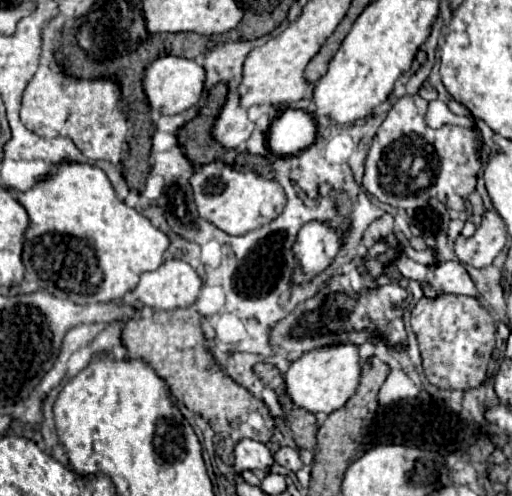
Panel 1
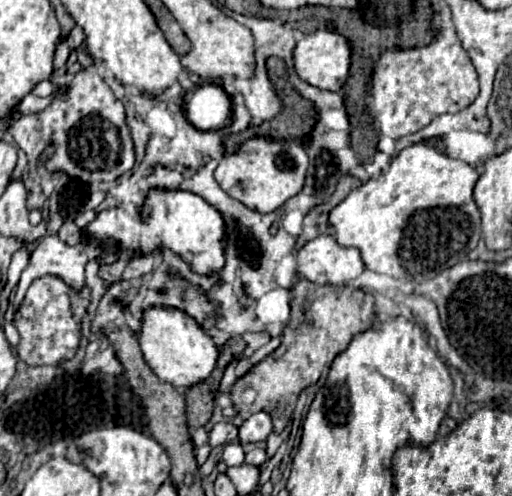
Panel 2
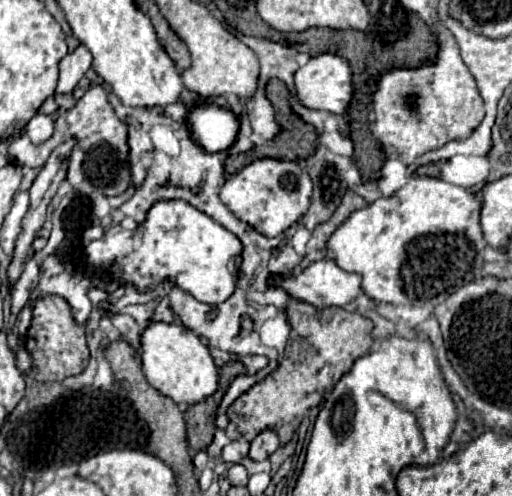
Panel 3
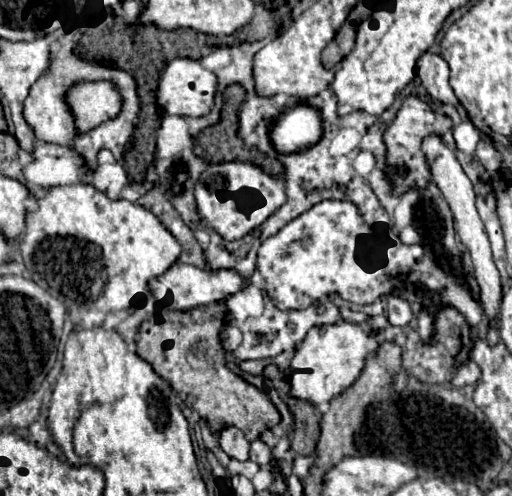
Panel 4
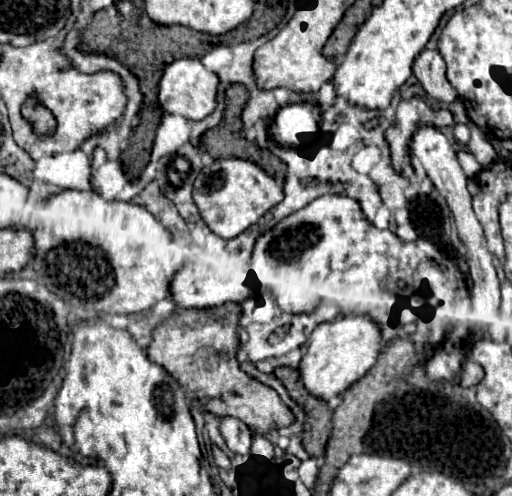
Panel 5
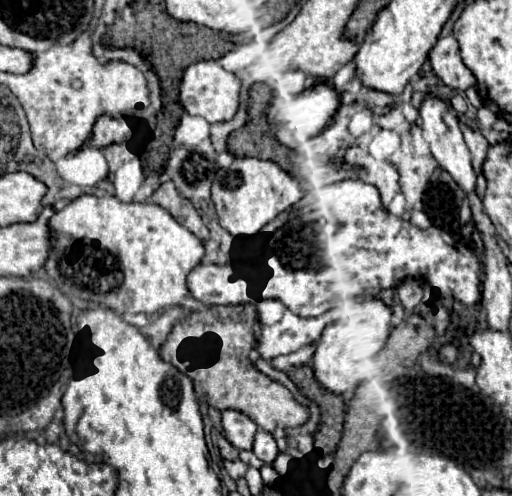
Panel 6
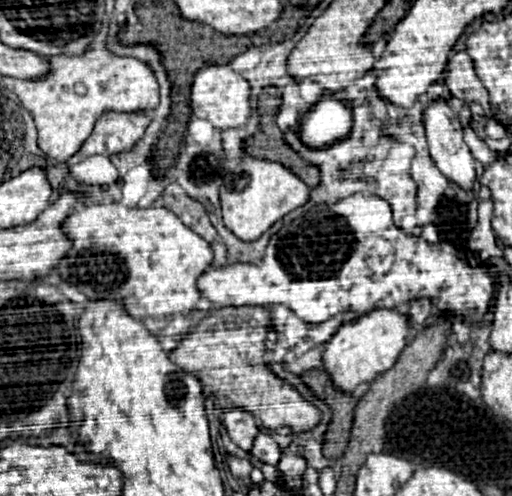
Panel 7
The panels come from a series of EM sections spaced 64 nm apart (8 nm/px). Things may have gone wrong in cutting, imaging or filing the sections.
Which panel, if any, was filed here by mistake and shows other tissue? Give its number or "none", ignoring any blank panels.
none

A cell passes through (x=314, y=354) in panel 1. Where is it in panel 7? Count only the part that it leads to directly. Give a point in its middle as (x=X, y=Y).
(x=360, y=351)

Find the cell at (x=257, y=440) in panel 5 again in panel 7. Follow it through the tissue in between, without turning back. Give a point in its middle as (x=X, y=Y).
(x=266, y=448)

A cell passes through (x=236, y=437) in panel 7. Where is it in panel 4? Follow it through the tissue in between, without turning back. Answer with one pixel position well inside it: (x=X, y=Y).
(x=233, y=442)

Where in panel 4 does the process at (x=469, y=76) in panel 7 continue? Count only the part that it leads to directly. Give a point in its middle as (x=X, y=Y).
(x=434, y=71)

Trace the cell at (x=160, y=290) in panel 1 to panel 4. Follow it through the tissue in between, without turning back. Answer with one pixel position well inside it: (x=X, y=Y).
(x=183, y=287)

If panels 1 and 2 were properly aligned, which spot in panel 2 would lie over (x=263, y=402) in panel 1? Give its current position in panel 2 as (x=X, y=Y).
(x=243, y=379)

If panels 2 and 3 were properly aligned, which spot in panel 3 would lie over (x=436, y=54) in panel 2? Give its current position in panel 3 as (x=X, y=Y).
(x=445, y=79)

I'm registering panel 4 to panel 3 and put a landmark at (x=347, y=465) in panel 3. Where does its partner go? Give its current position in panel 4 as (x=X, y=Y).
(x=153, y=469)

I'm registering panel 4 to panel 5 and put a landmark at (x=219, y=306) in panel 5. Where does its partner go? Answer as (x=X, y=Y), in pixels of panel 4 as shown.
(x=214, y=304)

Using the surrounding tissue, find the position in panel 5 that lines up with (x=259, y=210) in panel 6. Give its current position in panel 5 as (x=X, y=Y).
(x=244, y=209)

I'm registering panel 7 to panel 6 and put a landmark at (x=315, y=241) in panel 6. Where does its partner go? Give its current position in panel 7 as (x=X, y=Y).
(x=318, y=246)

